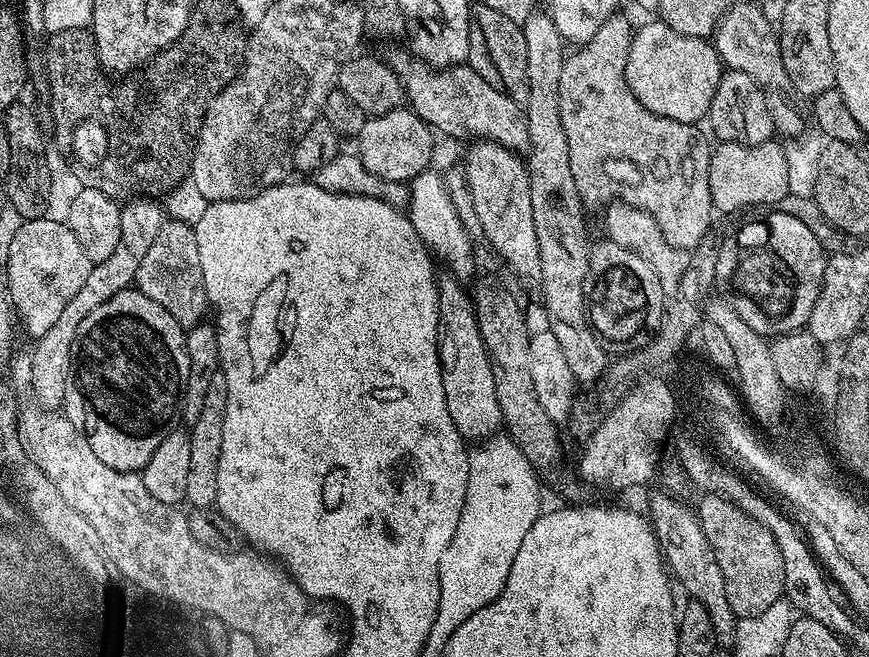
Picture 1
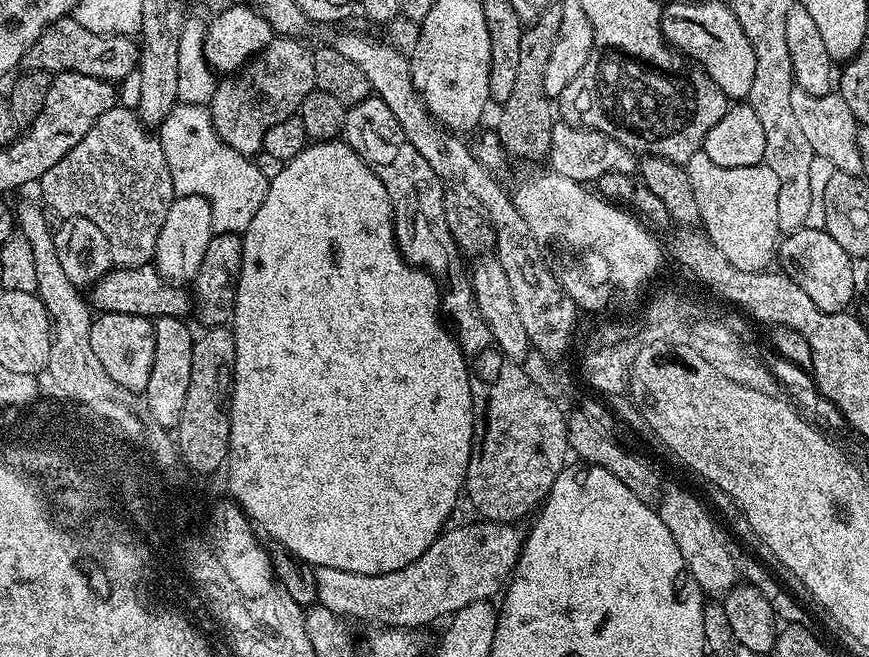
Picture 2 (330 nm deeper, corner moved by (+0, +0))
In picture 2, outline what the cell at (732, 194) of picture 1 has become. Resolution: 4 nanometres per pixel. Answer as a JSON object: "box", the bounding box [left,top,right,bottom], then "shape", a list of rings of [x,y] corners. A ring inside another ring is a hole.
{"box":[686,151,782,271],"shape":[[[704,151],[695,152],[686,165],[690,186],[694,186],[694,198],[698,198],[698,210],[700,211],[700,224],[708,237],[726,254],[726,258],[738,270],[765,271],[768,264],[773,263],[774,253],[778,248],[778,241],[782,233],[778,226],[778,177],[774,170],[761,162],[754,166],[738,166],[727,168],[726,166],[714,166]]]}

